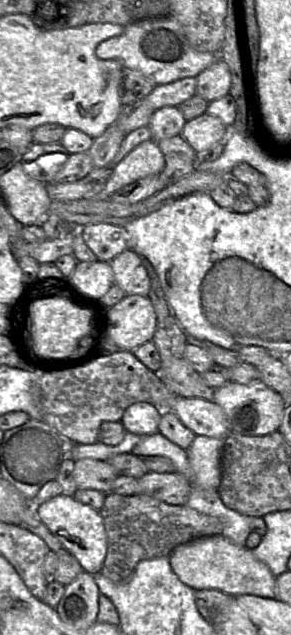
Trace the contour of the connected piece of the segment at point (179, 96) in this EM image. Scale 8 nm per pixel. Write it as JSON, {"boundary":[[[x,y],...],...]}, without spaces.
{"boundary":[[[187,77],[168,84],[157,85],[145,98],[154,110],[166,106],[179,106],[185,100],[196,95],[197,77]]]}

